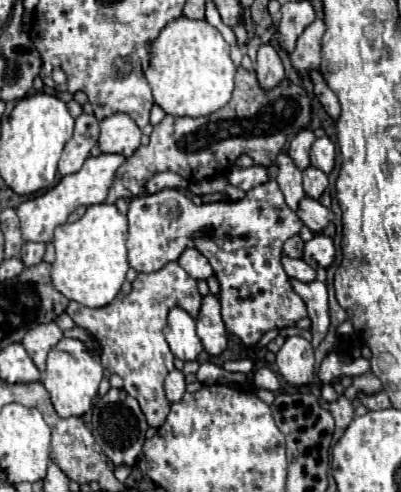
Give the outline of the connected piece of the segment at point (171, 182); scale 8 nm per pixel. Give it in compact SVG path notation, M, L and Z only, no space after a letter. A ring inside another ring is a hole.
M155 173L151 179L147 179L145 183L145 191L147 193L157 193L161 189L167 189L167 187L187 187L187 181L177 175L177 173Z

